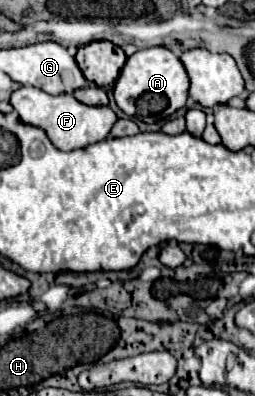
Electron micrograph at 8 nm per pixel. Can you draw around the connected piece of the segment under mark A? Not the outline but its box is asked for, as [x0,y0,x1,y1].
[113,47,189,125]

